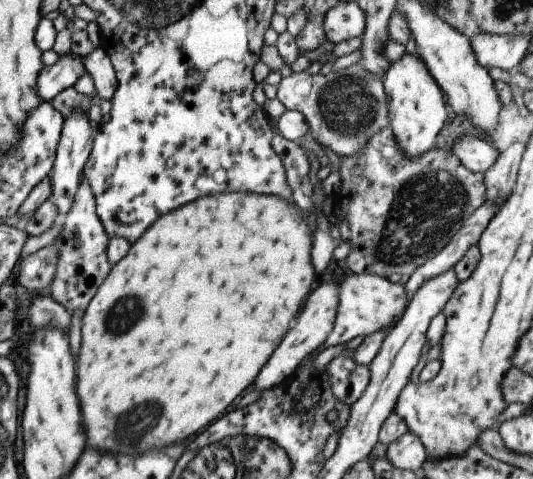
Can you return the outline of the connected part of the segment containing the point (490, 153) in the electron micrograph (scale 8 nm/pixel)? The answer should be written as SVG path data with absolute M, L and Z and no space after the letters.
M461 136L453 142L453 155L473 173L484 174L495 165L501 155L498 149L488 140L480 140L473 136Z

